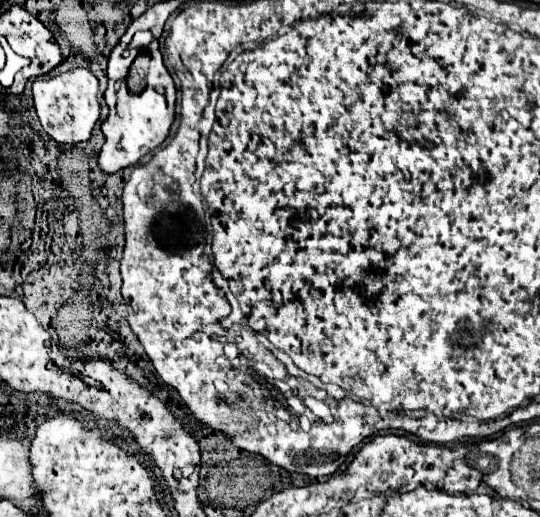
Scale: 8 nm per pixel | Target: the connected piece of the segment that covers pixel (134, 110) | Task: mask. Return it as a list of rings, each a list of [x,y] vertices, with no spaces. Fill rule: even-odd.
[[[157,39],[143,47],[143,49],[135,49],[127,53],[127,47],[117,43],[111,51],[107,65],[107,91],[104,93],[105,101],[109,105],[109,117],[103,121],[101,129],[105,135],[105,145],[99,153],[99,167],[105,173],[115,173],[127,165],[135,165],[143,155],[147,155],[149,151],[153,151],[155,147],[159,147],[167,135],[169,135],[169,127],[175,119],[175,83],[167,71],[167,67],[163,65],[161,59],[161,51],[159,51],[159,43]],[[139,51],[147,51],[151,55],[151,69],[149,69],[149,87],[143,89],[143,93],[131,93],[127,89],[127,73],[131,63],[135,61]],[[155,85],[163,85],[165,87],[165,95],[155,93]]]

